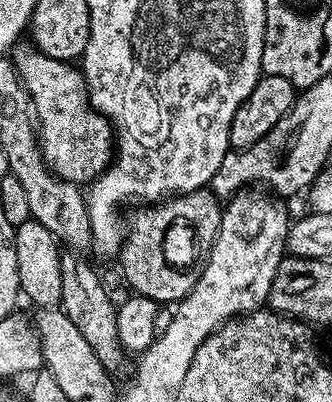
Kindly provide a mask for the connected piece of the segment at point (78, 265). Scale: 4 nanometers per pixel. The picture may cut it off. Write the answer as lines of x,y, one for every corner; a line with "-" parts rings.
75,250
60,251
61,258
61,310
85,334
85,342
93,346
93,354
109,370
122,362
125,357
124,349
119,342
117,334
117,304
111,301
111,296
107,293
107,288
103,285
103,280
87,265
86,255

